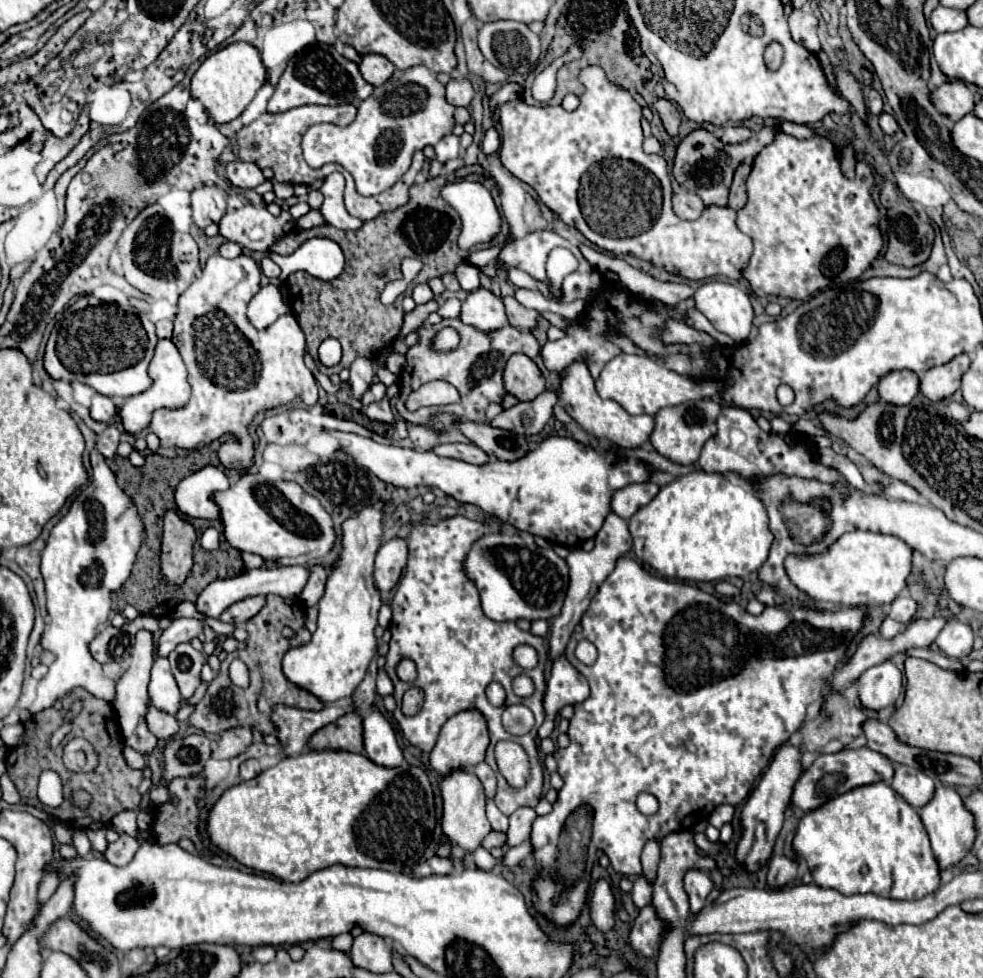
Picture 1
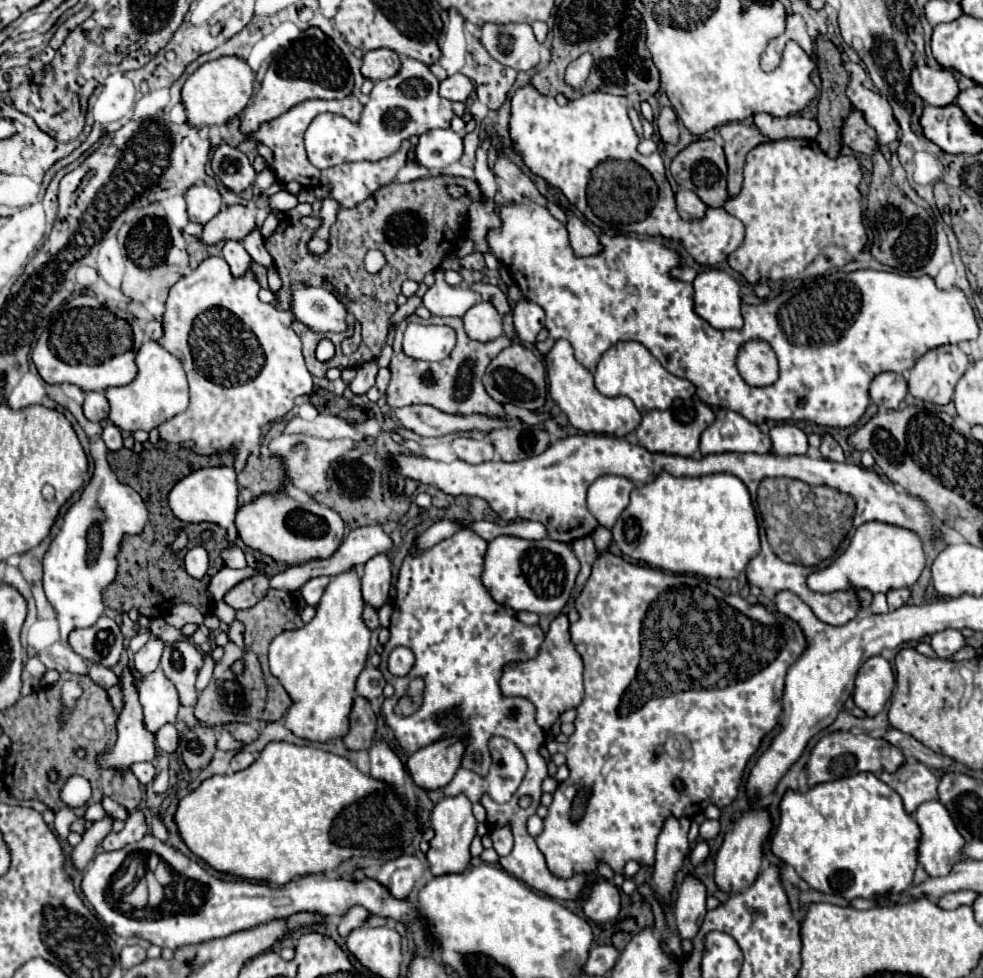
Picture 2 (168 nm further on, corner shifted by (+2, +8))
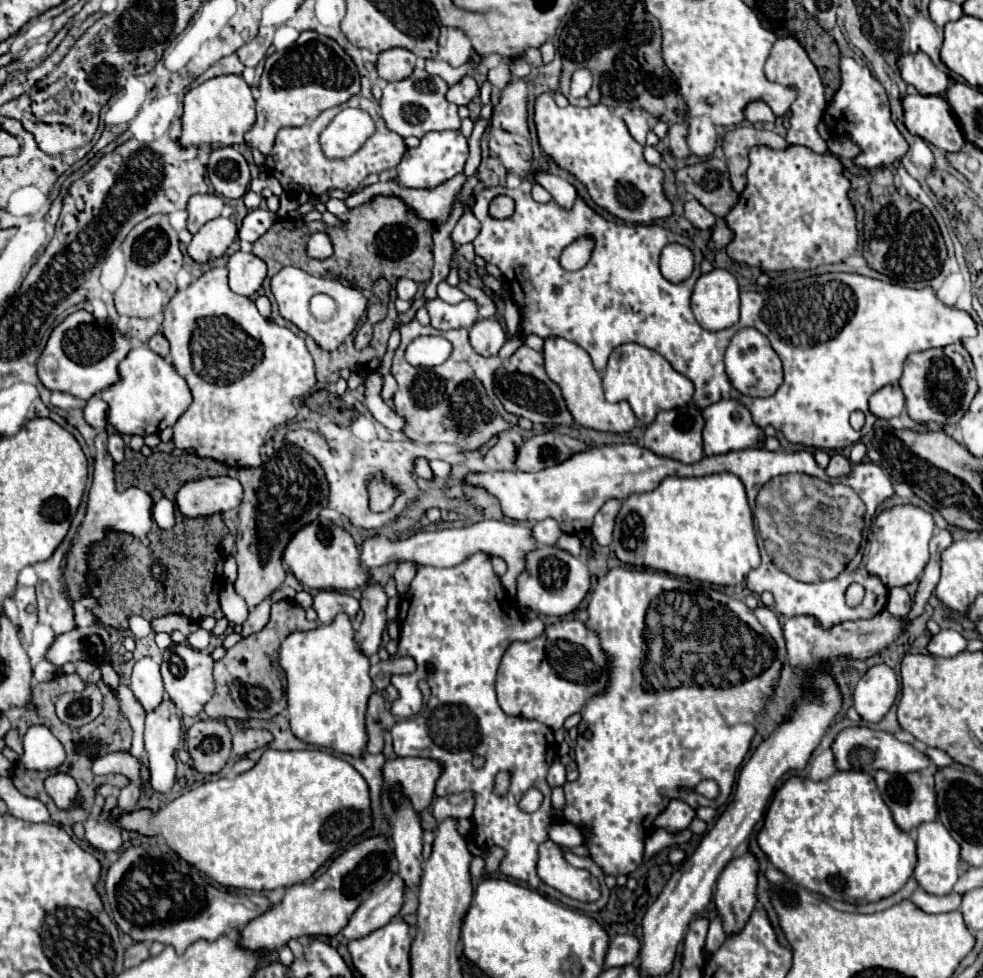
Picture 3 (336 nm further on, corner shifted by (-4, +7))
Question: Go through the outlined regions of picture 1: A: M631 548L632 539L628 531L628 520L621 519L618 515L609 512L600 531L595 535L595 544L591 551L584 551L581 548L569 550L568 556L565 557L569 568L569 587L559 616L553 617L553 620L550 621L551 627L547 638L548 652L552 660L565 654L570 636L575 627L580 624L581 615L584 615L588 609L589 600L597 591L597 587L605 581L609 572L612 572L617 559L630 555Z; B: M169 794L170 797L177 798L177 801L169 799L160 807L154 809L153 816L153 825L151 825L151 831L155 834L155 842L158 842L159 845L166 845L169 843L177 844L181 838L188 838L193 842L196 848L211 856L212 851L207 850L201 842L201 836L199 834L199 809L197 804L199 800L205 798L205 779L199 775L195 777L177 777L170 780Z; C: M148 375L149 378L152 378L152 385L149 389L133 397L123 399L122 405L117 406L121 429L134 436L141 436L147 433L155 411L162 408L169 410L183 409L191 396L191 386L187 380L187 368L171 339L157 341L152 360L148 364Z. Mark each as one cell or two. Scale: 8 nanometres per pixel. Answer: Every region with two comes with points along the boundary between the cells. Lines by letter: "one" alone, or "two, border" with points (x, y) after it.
A: one
B: one
C: one

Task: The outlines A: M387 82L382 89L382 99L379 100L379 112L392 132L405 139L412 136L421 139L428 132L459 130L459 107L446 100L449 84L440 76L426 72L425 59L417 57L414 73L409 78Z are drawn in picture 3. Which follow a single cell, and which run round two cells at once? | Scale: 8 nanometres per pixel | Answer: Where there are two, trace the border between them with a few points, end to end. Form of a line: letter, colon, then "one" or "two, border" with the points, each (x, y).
A: one

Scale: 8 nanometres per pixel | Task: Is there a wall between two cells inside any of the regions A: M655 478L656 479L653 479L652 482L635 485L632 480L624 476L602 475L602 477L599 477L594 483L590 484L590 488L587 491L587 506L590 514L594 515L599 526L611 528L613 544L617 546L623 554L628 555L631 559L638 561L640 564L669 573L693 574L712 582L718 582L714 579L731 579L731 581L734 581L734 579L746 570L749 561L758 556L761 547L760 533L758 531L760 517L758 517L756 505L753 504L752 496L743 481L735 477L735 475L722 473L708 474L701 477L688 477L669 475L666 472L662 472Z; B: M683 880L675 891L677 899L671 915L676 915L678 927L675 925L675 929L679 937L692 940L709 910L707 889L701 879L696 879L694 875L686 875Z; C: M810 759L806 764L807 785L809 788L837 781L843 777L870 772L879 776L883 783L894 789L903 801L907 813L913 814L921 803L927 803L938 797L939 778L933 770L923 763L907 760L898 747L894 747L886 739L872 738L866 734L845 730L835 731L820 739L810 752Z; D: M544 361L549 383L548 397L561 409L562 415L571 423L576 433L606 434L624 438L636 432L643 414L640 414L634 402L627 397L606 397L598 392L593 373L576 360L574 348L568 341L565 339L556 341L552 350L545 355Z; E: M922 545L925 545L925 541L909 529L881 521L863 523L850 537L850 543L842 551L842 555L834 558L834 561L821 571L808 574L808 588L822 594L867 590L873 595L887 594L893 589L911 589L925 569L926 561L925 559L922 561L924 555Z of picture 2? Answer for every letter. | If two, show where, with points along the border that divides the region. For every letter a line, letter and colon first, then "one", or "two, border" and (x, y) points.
A: two, border (636, 485), (629, 494), (629, 502), (617, 516), (611, 527)
B: one
C: two, border (907, 760), (893, 772), (883, 771), (879, 776)
D: one
E: one

